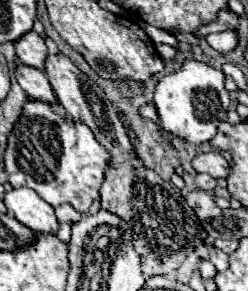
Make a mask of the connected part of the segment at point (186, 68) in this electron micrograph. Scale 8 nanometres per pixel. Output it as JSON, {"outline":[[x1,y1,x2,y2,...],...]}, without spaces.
{"outline":[[186,58,178,70,164,74,154,90,154,106,160,116,160,126,192,144,210,142,216,136,218,124,226,120,228,104,230,92,224,86,222,70,194,58]]}

